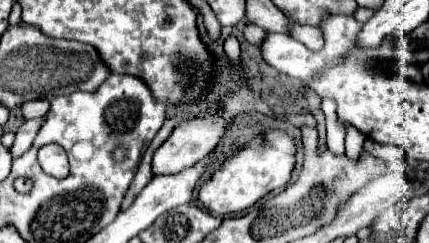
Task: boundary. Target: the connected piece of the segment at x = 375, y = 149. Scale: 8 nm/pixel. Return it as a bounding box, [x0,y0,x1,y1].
[365,139,405,161]

